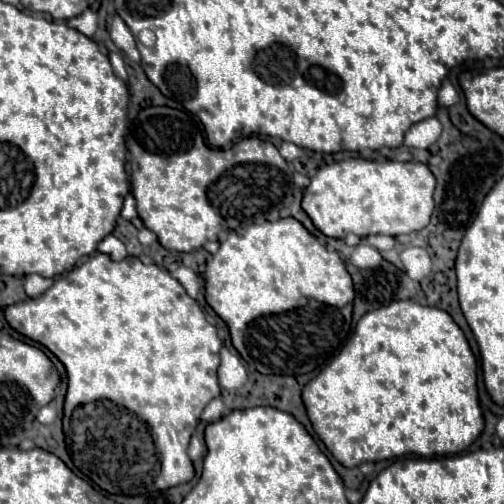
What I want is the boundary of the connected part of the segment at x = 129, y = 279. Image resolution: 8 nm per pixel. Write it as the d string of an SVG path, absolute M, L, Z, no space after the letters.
M103 252L91 254L85 262L75 266L69 274L55 280L55 284L43 292L37 298L27 298L19 304L13 304L5 310L5 318L19 334L47 346L67 368L69 378L69 390L65 396L65 416L63 416L63 430L65 430L65 442L67 450L75 462L75 466L101 490L109 494L125 494L125 496L137 496L137 494L149 494L155 490L167 490L171 486L189 482L195 476L193 462L187 458L187 440L191 438L193 430L197 428L199 416L203 408L219 396L219 382L217 382L217 368L219 368L219 350L223 342L217 336L217 328L207 322L201 306L185 292L185 288L163 268L157 264L143 264L135 256L127 256L123 260L111 260Z

